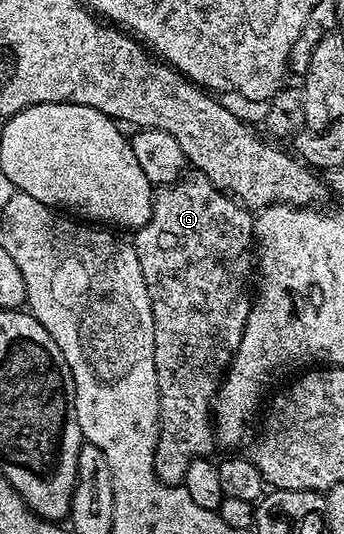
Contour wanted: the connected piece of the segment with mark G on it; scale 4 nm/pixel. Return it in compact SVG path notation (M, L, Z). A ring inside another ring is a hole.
M186 171L171 185L162 185L153 194L153 210L151 219L142 229L136 230L135 248L139 267L143 271L143 279L147 287L147 295L151 299L153 312L153 334L155 335L155 371L157 372L157 390L159 391L159 411L161 412L161 426L159 439L153 456L153 469L159 480L166 483L181 483L185 480L185 472L189 464L197 457L208 458L209 452L215 446L215 426L211 420L211 410L217 395L217 390L223 380L223 374L229 368L231 355L236 353L239 343L243 339L245 320L249 314L251 304L251 289L249 293L249 260L254 260L255 253L255 217L240 201L224 193L219 187L207 179L207 175L196 171Z

